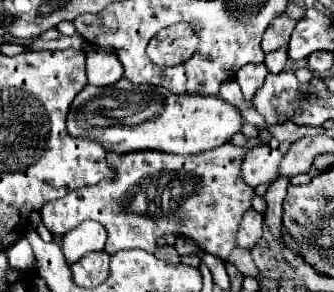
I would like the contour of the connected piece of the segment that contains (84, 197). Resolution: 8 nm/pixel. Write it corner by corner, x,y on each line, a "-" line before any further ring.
252,137
242,147
226,143
226,145
218,145
218,147
210,149
210,151
188,155
188,157
158,153
158,151
138,151
138,153
124,153
124,155
108,153
106,159
108,159
110,169
114,169
114,179
100,181
100,185
94,185
94,187
74,189
66,197
46,203
42,207
44,225
48,227
50,233
64,235
70,229
78,227
82,221
94,219
94,221
102,223
108,231
108,239
106,239
106,247
104,247
104,251
108,255
122,251
122,249
144,249
148,253
154,253
158,247
158,241
162,237
184,235
184,237
194,239
202,251
212,253
220,259
226,259
232,253
232,249
238,247
238,243
236,243
238,225
240,225
244,213
250,209
250,201
254,195
254,189
242,181
240,163
242,163
244,153
248,153
250,149
254,149
258,145
264,145
262,137
256,137
256,139

